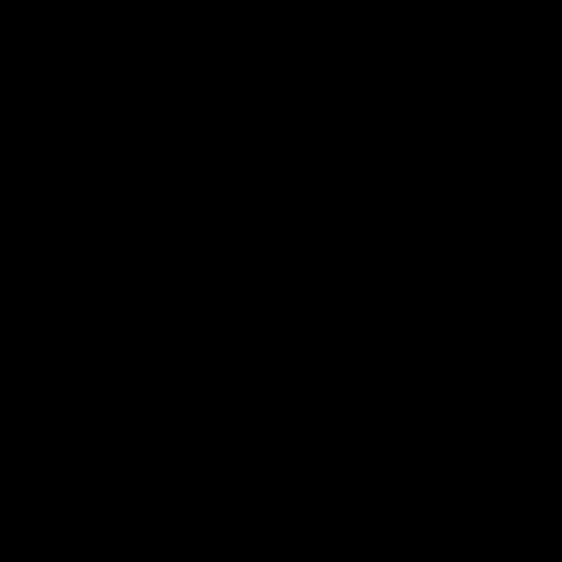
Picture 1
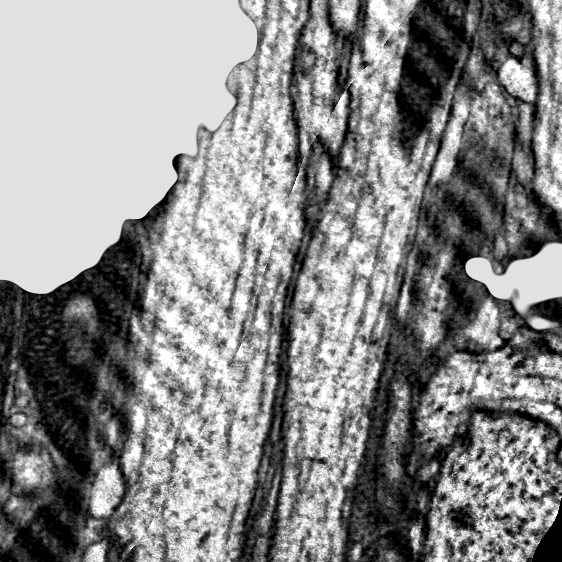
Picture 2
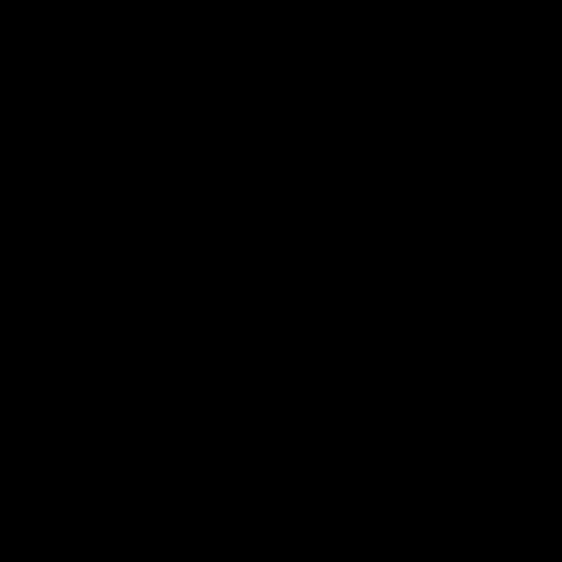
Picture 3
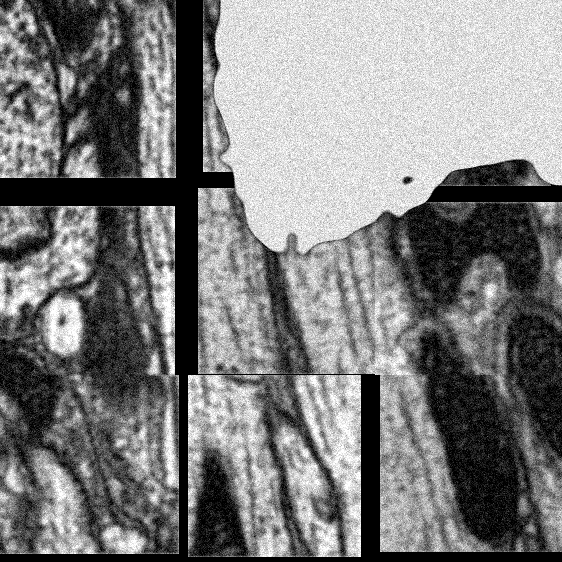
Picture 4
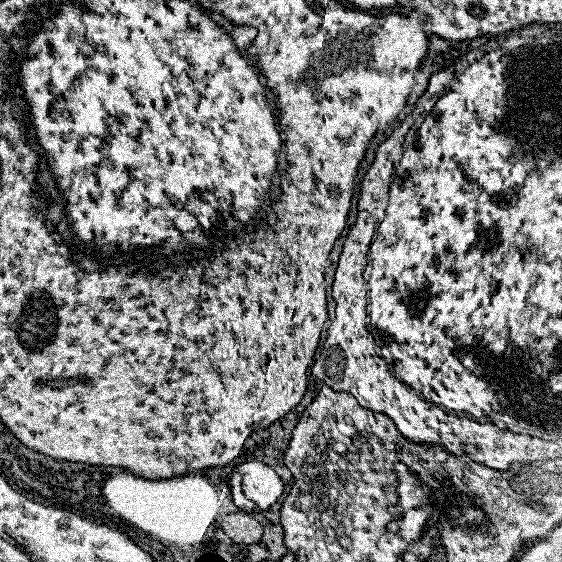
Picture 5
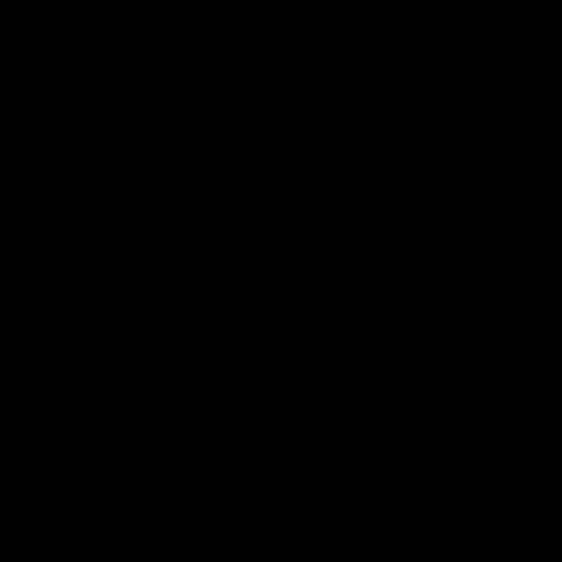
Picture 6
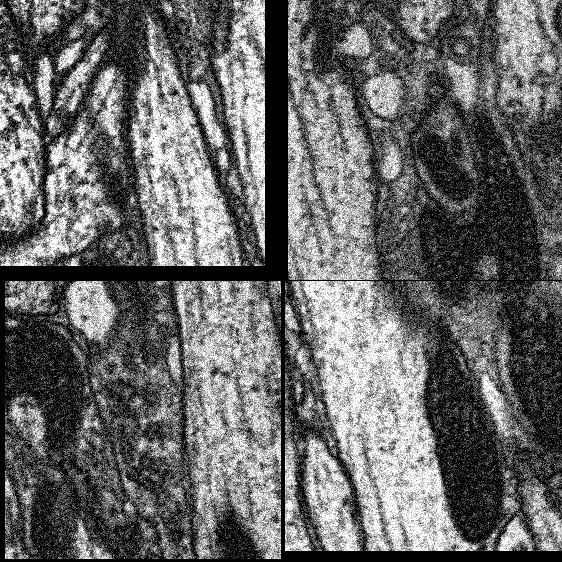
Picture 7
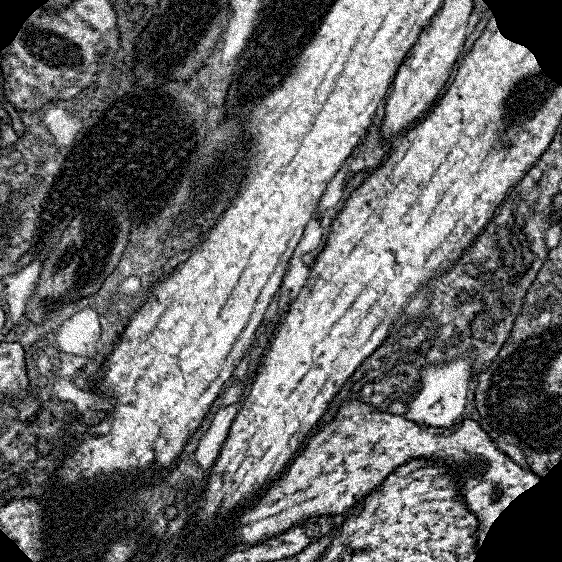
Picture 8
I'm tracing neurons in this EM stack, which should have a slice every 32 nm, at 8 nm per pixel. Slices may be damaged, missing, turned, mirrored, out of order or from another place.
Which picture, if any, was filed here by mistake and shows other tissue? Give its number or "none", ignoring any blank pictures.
5

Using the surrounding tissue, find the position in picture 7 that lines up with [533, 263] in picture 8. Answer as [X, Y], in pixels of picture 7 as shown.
[127, 476]

